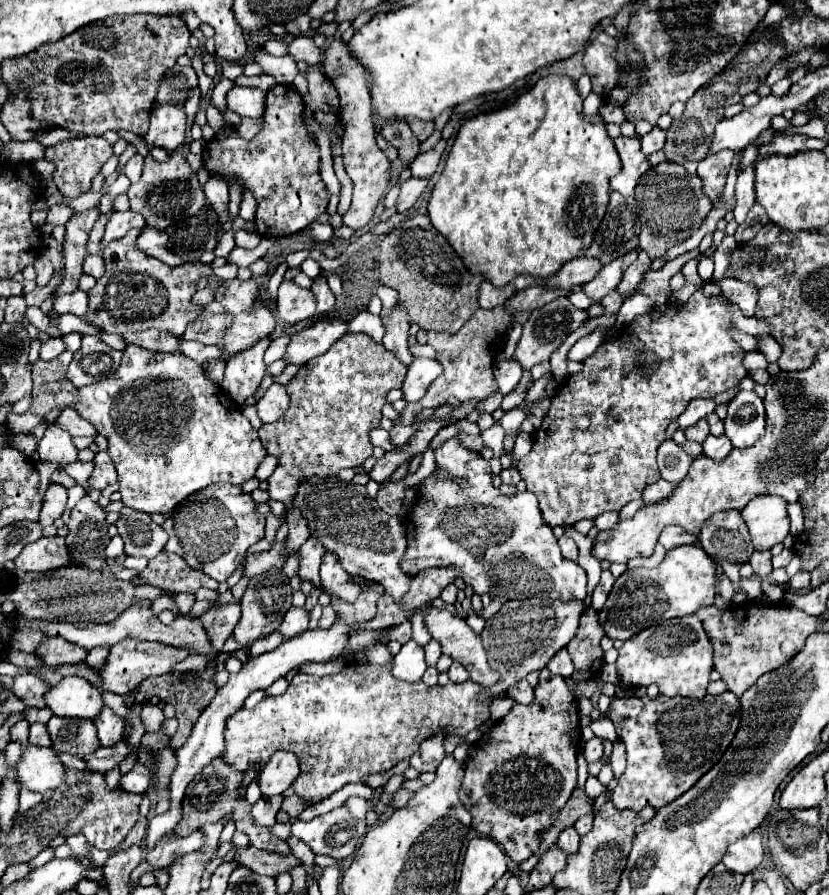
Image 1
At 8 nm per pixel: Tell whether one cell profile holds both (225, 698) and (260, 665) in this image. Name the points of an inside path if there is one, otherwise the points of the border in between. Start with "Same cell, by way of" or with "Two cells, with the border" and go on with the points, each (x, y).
Same cell, by way of (240, 682)

